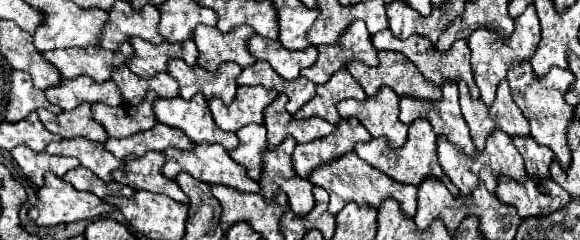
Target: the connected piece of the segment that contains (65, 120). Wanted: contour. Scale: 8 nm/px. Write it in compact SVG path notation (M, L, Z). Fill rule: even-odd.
M81 102L81 106L77 106L69 112L61 112L57 116L49 110L37 110L37 116L41 118L45 128L59 130L61 138L83 136L83 138L93 140L93 142L105 142L107 140L105 128L91 118L91 110L89 110L87 102Z

